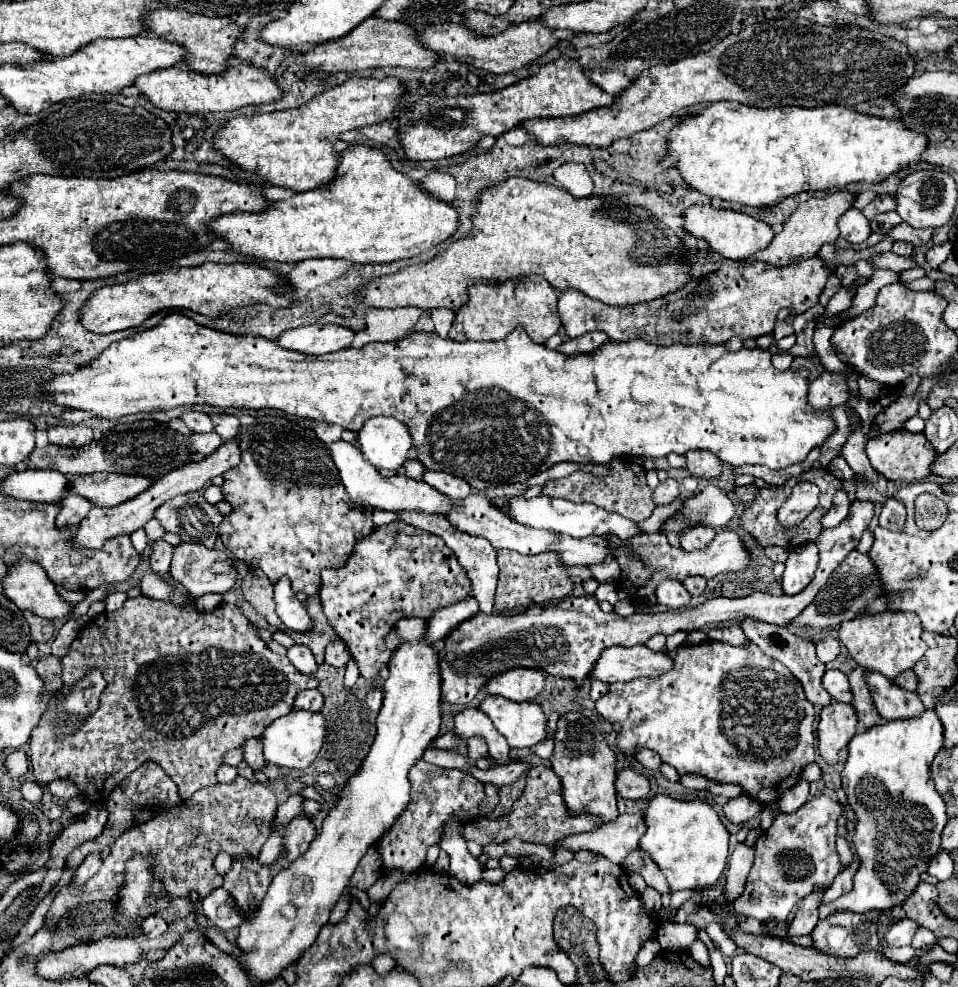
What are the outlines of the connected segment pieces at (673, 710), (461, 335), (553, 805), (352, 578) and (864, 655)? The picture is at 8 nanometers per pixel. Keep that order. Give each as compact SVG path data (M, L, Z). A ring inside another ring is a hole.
M708 639L708 641L696 643L696 645L680 645L676 649L676 655L674 655L674 665L668 673L664 673L660 677L638 677L638 679L632 679L628 683L610 683L608 693L596 701L596 709L606 721L610 721L612 725L620 725L620 733L616 735L616 749L622 755L634 759L638 749L652 749L660 755L662 763L672 765L680 775L700 773L700 775L704 775L712 781L718 781L718 783L740 783L746 789L746 793L760 803L778 801L786 789L790 789L798 783L802 767L806 763L814 761L814 735L812 735L814 705L804 697L804 691L802 691L802 685L798 683L798 679L782 663L766 657L762 653L762 649L754 643L746 643L746 645L736 647L730 643L720 643L720 641Z
M532 275L524 277L524 279L508 279L502 283L492 283L492 285L484 285L484 283L476 283L474 287L468 289L468 303L464 303L454 317L454 323L450 327L448 337L454 341L466 341L466 339L474 339L474 341L504 341L506 335L516 327L522 325L528 333L528 337L534 343L546 343L554 333L558 333L560 329L560 317L558 317L557 301L558 292L540 275Z
M536 765L530 769L528 777L526 777L526 789L520 795L520 799L514 803L514 807L500 819L492 821L486 817L476 817L468 823L468 827L464 829L466 839L476 841L478 845L488 845L492 841L502 843L508 839L522 839L522 841L530 841L530 843L542 843L542 845L554 845L558 839L564 839L566 835L574 835L574 833L584 833L584 831L592 831L596 827L600 827L600 819L598 815L592 813L580 813L580 815L572 815L562 799L562 783L560 779L554 775L554 771L548 765Z
M394 521L374 527L370 535L358 539L354 553L342 567L322 571L318 595L328 625L348 645L360 675L374 679L392 655L382 643L386 631L402 617L426 619L430 611L468 597L470 579L466 579L466 571L454 559L454 551L438 535L430 535L404 521Z
M876 613L856 617L840 623L840 641L846 645L848 655L866 671L878 671L894 681L906 669L912 669L924 655L926 643L920 639L922 627L914 613Z

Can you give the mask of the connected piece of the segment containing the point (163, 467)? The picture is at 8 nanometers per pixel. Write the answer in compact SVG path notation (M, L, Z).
M154 419L140 421L118 421L102 439L92 441L84 447L58 447L48 445L44 449L34 449L28 457L28 465L34 469L50 469L64 475L84 475L94 471L142 475L146 479L160 479L172 469L190 461L190 439L188 435L170 429L166 423Z

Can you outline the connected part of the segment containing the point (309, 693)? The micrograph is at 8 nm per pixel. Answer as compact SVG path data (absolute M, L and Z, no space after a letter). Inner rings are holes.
M318 689L302 691L294 701L294 707L304 709L304 711L320 711L322 705L324 705L324 697L322 697L322 693Z

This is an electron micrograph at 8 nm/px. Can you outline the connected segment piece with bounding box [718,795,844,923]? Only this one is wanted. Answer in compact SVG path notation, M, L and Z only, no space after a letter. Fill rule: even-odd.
M818 795L818 797L812 797L810 801L806 801L798 811L790 813L790 815L778 815L772 823L770 829L764 831L764 835L760 833L754 849L756 849L756 859L754 859L754 865L750 869L750 875L748 875L748 881L746 881L746 887L744 887L744 893L734 899L734 901L728 901L724 905L718 905L718 913L722 917L754 917L754 919L760 919L760 921L778 921L778 923L784 923L790 913L794 911L794 907L798 905L798 901L802 901L804 897L808 897L810 893L816 891L816 887L822 887L822 889L828 889L836 875L844 869L842 861L840 861L840 855L836 851L836 821L842 813L842 805L826 795Z

